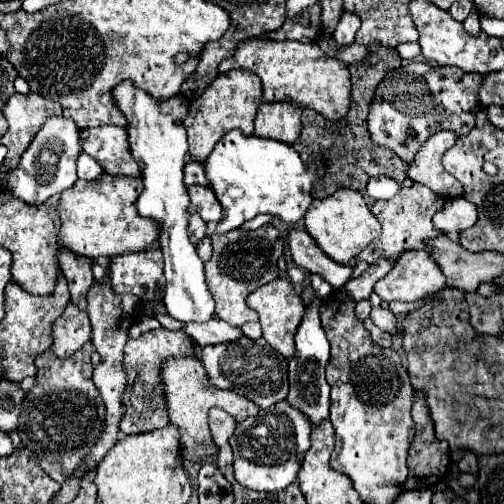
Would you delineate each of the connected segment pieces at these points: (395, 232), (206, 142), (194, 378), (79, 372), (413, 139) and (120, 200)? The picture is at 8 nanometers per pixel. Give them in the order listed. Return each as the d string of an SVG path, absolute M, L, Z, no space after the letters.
M413 184L411 188L401 188L391 200L377 200L371 206L371 212L377 216L383 230L381 230L379 238L375 242L371 242L357 256L357 260L373 264L379 258L397 258L401 252L407 252L407 250L425 250L425 240L437 238L439 234L443 234L441 230L437 230L433 226L431 218L443 207L444 203L444 198L438 196L423 184Z
M229 70L227 74L219 74L209 88L189 106L189 114L185 118L185 128L189 134L189 152L193 160L203 162L229 130L243 130L243 134L253 134L253 120L257 114L257 106L261 104L261 80L257 74L247 70Z
M169 358L161 368L161 380L165 382L163 386L165 386L169 418L171 418L171 424L179 426L183 458L187 458L187 460L203 462L219 452L213 442L209 424L207 424L207 414L211 408L227 410L237 422L243 422L249 416L257 416L261 410L249 398L243 398L233 390L221 390L221 388L209 386L209 378L207 378L205 368L201 366L199 358Z
M87 342L79 352L65 360L57 358L51 350L39 354L35 358L35 384L21 404L21 418L17 428L21 444L23 448L37 454L39 466L59 484L69 480L91 454L91 448L97 444L105 424L105 404L91 378L91 352L93 344Z
M409 62L393 72L389 72L377 86L375 100L371 104L371 112L369 112L369 120L367 120L373 142L377 146L393 150L403 162L411 162L415 152L421 148L421 144L431 134L435 134L439 130L451 130L457 136L471 132L471 128L475 126L475 116L481 110L481 106L477 102L477 94L479 94L479 88L483 86L483 78L485 76L481 76L481 74L473 74L473 72L467 74L459 68L439 66L435 62Z
M105 174L97 180L77 180L69 190L61 192L57 212L61 216L59 242L63 248L95 258L111 258L125 252L141 252L157 242L157 222L137 214L137 198L141 194L141 176L125 178Z

